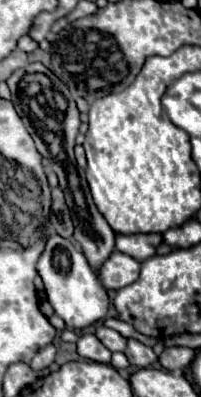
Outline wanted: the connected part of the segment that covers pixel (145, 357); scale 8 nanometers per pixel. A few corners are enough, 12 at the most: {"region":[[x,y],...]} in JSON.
{"region":[[127,339],[125,355],[131,365],[149,367],[157,361],[151,347]]}

